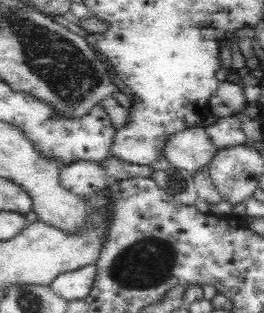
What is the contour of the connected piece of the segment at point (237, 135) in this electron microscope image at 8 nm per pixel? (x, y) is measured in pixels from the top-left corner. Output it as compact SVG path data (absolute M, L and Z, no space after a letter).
M242 111L235 112L205 127L216 150L245 144L247 136L242 129L244 117Z

